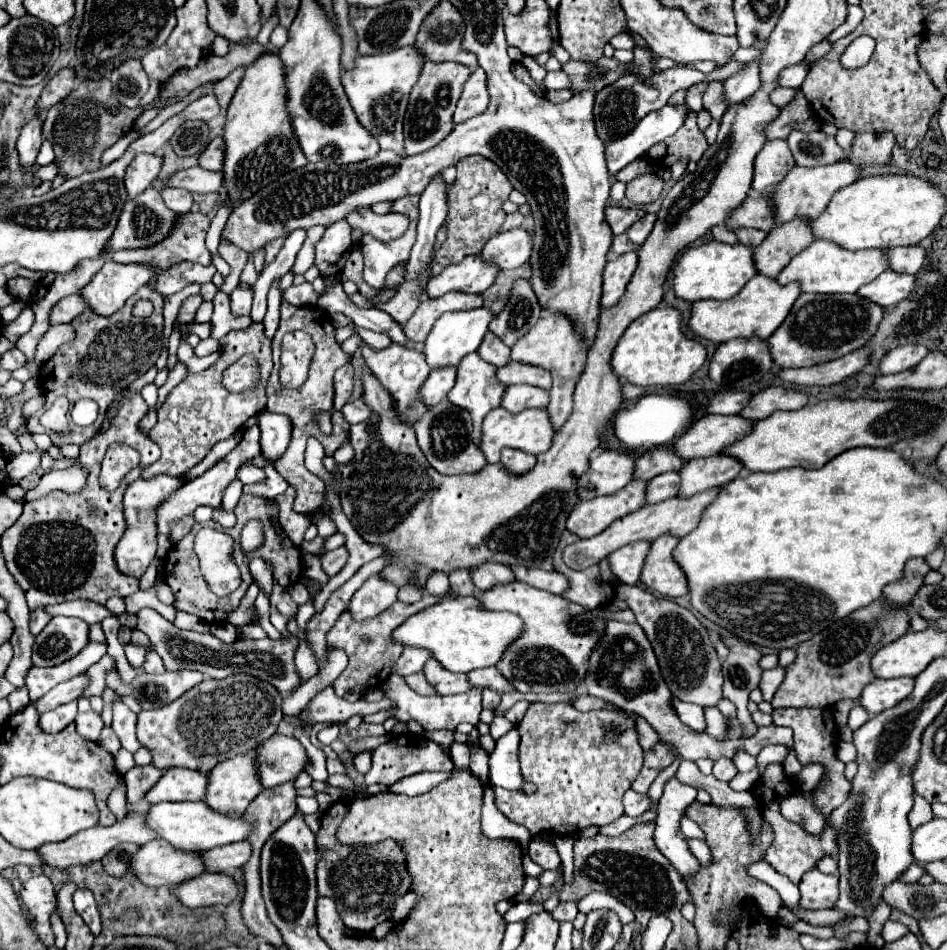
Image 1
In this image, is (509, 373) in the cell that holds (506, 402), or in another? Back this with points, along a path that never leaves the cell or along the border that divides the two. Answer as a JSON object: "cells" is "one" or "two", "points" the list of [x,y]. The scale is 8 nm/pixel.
{"cells":"two","points":[[507,386],[513,384],[526,384],[532,387],[542,388],[544,391],[550,391]]}

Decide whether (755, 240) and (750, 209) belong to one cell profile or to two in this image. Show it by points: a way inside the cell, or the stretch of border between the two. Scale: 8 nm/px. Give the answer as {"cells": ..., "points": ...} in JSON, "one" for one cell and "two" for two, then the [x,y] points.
{"cells":"two","points":[[735,233],[736,231],[739,231],[741,228],[757,229],[768,233]]}

